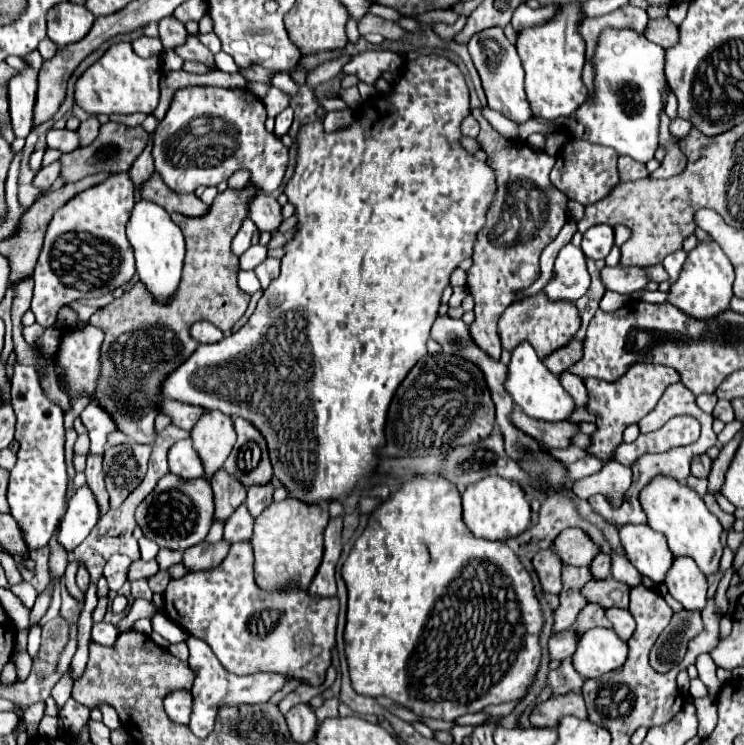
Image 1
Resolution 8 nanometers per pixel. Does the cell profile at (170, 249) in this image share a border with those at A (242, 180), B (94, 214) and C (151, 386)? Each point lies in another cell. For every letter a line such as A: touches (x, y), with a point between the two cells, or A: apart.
A: apart
B: touches (129, 239)
C: touches (182, 267)

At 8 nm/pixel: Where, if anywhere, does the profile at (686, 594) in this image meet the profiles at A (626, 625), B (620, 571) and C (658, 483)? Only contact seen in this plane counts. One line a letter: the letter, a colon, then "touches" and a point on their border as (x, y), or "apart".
A: apart
B: apart
C: touches (695, 563)

